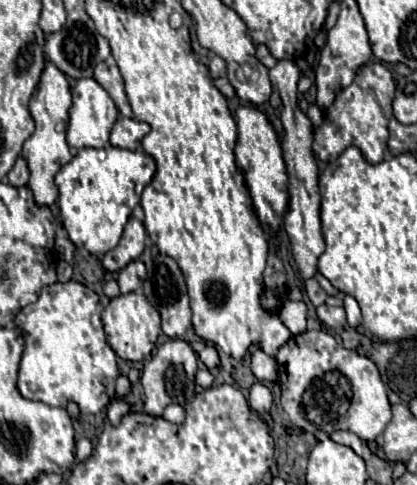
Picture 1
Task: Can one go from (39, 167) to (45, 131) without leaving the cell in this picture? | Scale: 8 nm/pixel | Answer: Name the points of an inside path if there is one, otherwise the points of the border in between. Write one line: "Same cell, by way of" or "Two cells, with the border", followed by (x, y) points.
Same cell, by way of (38, 166)

